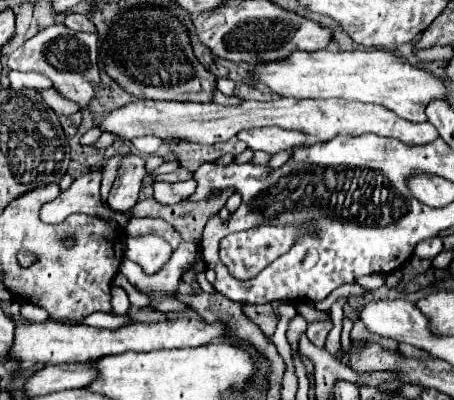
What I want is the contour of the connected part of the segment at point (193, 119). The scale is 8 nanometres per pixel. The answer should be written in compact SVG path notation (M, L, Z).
M274 98L272 102L244 102L240 106L220 106L214 102L194 104L194 102L164 102L164 100L136 100L104 116L100 128L104 132L114 132L126 140L136 136L160 136L164 140L186 140L196 144L218 144L236 136L246 128L260 126L280 126L286 130L296 130L306 134L308 142L328 142L338 134L358 136L358 134L380 134L398 138L408 144L426 144L438 138L438 130L430 122L408 122L392 114L384 106L348 102L348 100L296 100L296 98Z

